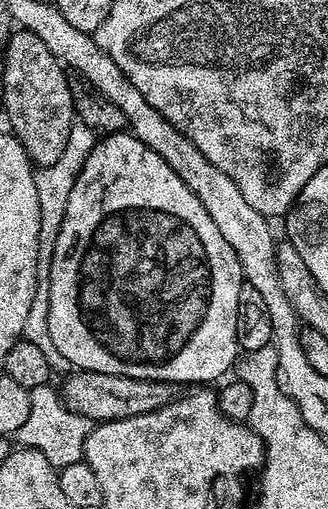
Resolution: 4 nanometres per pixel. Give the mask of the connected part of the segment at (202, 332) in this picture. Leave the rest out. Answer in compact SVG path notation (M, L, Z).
M131 133L103 136L93 147L90 157L86 157L86 165L78 173L74 189L70 189L70 201L66 201L66 217L62 217L62 229L58 233L58 241L54 241L46 301L50 305L50 337L58 353L62 353L62 357L66 357L73 368L82 371L157 379L179 385L212 385L215 379L223 380L223 375L233 370L238 358L238 293L243 282L244 274L234 249L230 249L218 225L210 221L206 205L202 205L202 201L198 201L198 197L186 189L186 181L182 181L182 177L178 177L178 173L174 173L174 169L170 169L170 165L158 157L158 153L154 153L154 149L142 145L142 141L138 141Z

